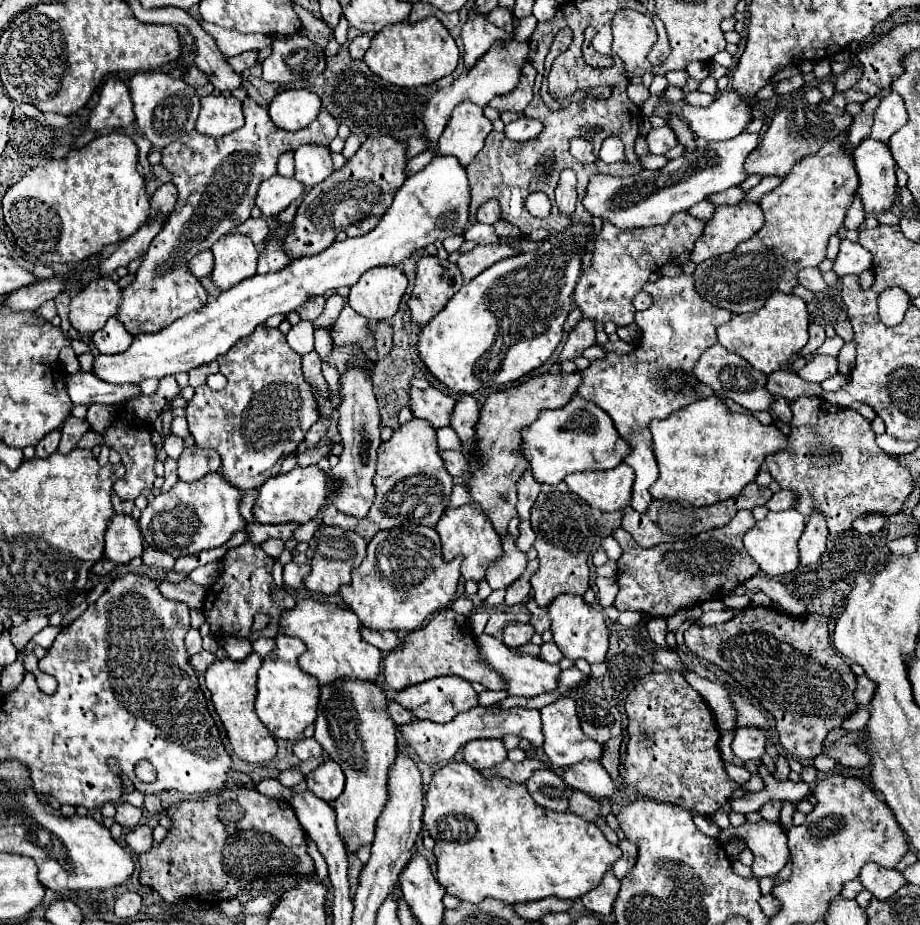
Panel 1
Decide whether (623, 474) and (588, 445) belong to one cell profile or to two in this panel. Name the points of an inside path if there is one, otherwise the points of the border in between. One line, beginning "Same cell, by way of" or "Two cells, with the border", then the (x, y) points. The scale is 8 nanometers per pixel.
Two cells, with the border (563, 482), (563, 479), (566, 479), (566, 476), (571, 473), (614, 469), (617, 465), (624, 462)

